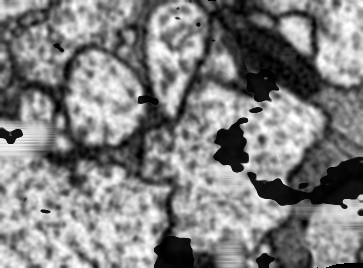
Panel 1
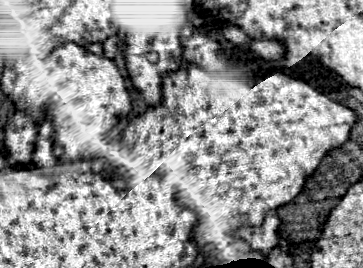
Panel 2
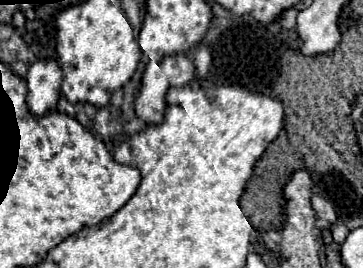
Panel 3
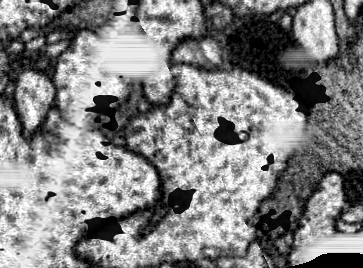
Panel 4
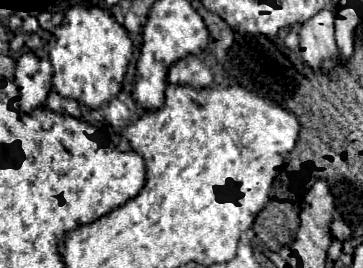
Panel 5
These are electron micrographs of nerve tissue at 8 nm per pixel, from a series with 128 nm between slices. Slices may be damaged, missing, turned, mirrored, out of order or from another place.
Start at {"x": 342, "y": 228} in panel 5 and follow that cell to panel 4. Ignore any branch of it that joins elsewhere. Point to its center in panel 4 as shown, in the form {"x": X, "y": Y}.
{"x": 357, "y": 213}

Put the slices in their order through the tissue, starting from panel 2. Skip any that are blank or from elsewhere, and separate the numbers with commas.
2, 1, 4, 5, 3

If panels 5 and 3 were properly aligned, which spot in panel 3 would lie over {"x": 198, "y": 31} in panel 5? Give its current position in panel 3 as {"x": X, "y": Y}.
{"x": 195, "y": 17}

